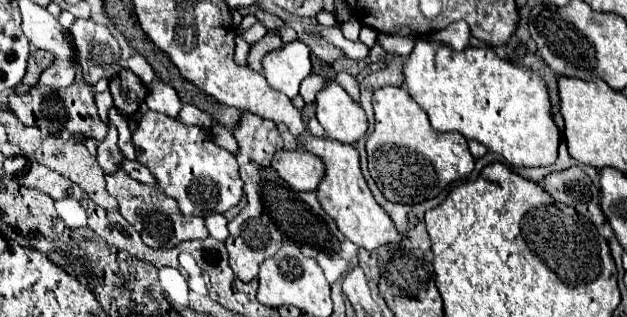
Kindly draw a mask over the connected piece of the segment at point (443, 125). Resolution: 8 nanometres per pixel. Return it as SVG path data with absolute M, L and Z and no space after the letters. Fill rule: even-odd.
M417 41L403 65L407 93L429 115L437 131L457 131L483 143L515 167L545 167L555 163L559 131L549 115L545 83L521 65L499 59L491 47L455 51L439 41Z

